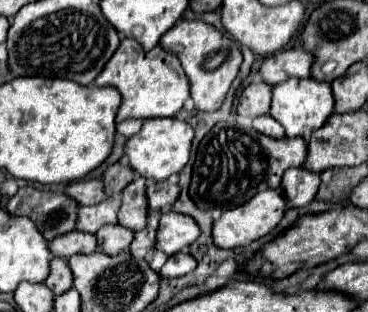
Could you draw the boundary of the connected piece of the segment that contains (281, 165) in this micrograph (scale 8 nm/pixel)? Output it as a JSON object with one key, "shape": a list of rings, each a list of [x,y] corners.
{"shape":[[[218,122],[200,142],[190,196],[202,210],[236,208],[266,188],[278,188],[282,176],[292,166],[306,162],[304,138],[270,138],[254,128],[236,128],[228,122]]]}

